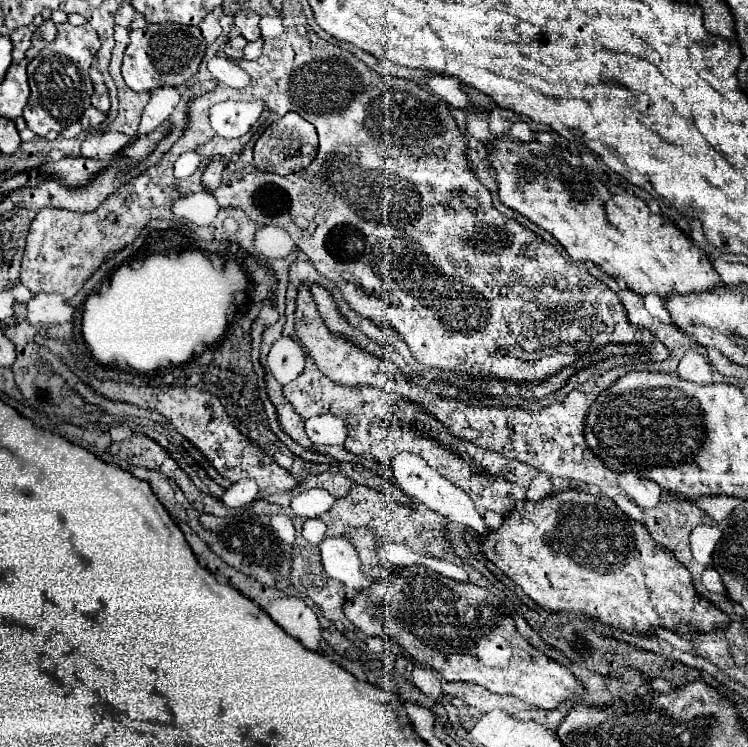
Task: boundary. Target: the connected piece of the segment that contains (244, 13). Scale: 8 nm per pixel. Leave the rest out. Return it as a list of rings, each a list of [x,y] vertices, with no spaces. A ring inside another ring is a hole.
[[[240,10],[236,16],[234,16],[234,24],[238,26],[240,34],[246,38],[246,40],[258,40],[260,38],[260,16],[252,10]]]

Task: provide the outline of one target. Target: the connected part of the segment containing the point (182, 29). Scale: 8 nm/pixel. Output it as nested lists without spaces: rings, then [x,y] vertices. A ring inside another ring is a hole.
[[[136,14],[130,26],[130,44],[124,52],[122,76],[136,92],[152,92],[160,86],[180,86],[190,82],[206,52],[206,40],[198,26],[180,26],[174,22],[148,24],[144,16]]]

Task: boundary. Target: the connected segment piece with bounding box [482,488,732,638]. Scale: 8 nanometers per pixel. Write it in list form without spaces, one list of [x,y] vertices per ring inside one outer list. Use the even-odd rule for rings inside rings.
[[[568,488],[538,502],[526,502],[522,510],[514,510],[506,516],[498,530],[482,538],[482,550],[488,560],[510,576],[546,612],[582,612],[614,630],[618,628],[646,638],[654,636],[658,628],[676,632],[680,624],[686,624],[696,632],[714,632],[728,628],[732,622],[728,614],[694,590],[686,566],[678,562],[668,548],[656,544],[642,522],[626,516],[606,496],[590,496],[582,490]]]

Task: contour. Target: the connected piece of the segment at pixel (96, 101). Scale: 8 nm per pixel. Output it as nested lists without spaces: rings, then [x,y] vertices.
[[[100,82],[100,84],[94,84],[94,94],[92,94],[92,106],[96,110],[102,110],[102,112],[108,112],[110,110],[110,98],[108,98],[108,88]]]

